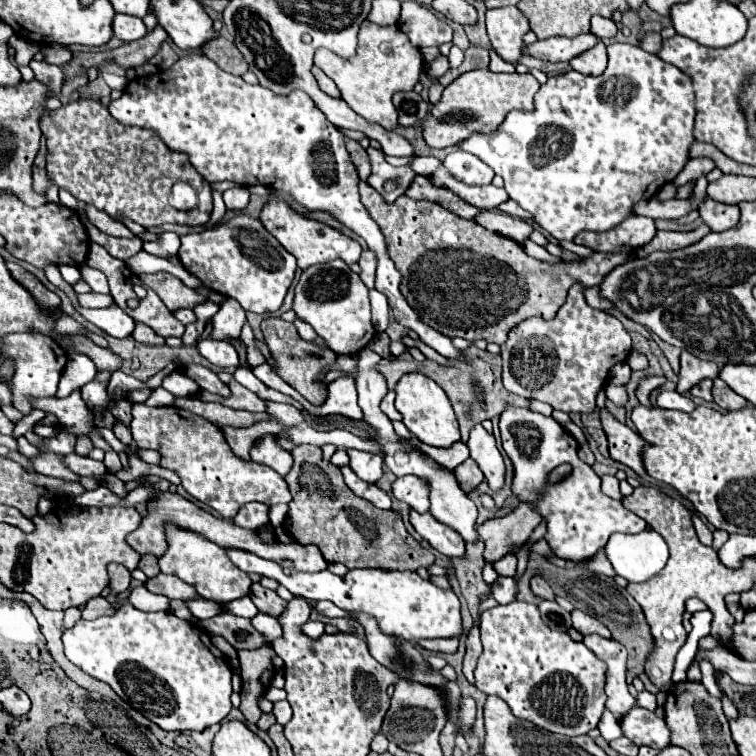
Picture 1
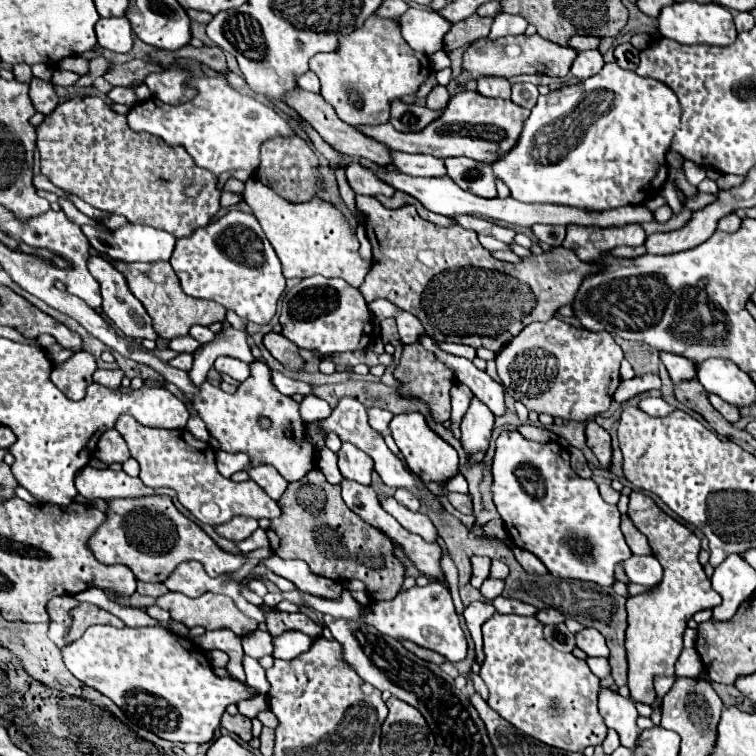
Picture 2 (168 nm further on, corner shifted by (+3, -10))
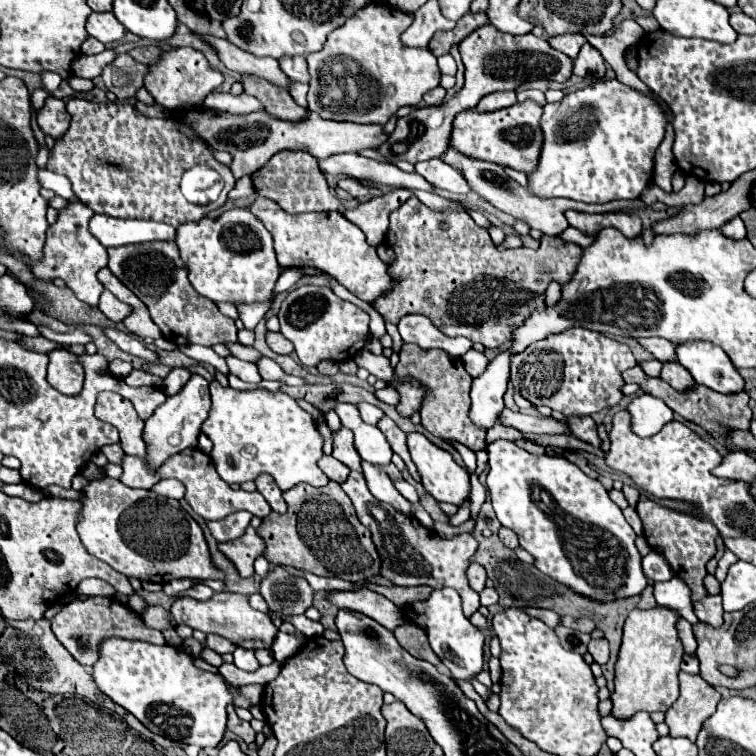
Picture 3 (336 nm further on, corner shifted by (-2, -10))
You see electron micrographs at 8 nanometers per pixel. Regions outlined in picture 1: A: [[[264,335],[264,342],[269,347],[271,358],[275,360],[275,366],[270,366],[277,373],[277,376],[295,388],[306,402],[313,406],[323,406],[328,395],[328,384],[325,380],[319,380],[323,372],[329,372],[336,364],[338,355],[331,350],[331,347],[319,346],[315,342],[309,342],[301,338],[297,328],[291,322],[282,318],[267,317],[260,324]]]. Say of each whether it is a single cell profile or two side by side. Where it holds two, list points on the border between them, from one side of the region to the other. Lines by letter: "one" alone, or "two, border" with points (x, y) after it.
A: one

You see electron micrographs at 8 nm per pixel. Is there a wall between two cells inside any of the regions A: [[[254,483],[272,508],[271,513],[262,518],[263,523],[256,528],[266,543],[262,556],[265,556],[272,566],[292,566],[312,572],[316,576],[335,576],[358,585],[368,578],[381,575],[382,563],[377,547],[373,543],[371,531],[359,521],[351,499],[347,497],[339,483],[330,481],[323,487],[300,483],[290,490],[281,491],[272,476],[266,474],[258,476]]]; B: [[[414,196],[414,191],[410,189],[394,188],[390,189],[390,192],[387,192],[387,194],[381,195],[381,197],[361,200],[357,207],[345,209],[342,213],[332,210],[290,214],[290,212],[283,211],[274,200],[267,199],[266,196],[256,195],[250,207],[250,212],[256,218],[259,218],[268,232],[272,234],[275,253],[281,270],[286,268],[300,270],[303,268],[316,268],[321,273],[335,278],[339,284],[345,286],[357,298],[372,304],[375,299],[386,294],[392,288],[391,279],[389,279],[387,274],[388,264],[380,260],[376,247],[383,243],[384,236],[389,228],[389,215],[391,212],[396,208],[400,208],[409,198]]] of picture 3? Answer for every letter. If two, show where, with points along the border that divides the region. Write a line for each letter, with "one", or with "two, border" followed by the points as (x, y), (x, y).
A: two, border (284, 491), (282, 497), (286, 504), (286, 510), (280, 513), (272, 511)
B: two, border (342, 212), (362, 231), (365, 239), (375, 247)

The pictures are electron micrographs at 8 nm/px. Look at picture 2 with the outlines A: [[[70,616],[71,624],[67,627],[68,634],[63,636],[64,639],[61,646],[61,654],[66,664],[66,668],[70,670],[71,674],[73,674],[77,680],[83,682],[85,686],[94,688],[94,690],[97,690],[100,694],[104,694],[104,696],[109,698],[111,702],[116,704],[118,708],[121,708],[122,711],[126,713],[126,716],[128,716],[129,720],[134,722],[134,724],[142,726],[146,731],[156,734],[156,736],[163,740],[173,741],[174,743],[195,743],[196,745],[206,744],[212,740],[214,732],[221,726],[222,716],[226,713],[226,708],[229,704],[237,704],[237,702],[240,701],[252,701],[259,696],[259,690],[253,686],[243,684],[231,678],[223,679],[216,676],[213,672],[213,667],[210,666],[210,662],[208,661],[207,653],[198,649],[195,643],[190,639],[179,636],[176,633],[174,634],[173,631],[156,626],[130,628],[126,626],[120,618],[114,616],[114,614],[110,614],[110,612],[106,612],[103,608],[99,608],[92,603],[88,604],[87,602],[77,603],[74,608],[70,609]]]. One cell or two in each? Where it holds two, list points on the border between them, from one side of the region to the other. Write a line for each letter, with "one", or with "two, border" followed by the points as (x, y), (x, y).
A: two, border (125, 626), (119, 628), (108, 624), (93, 624), (71, 643), (62, 645)

